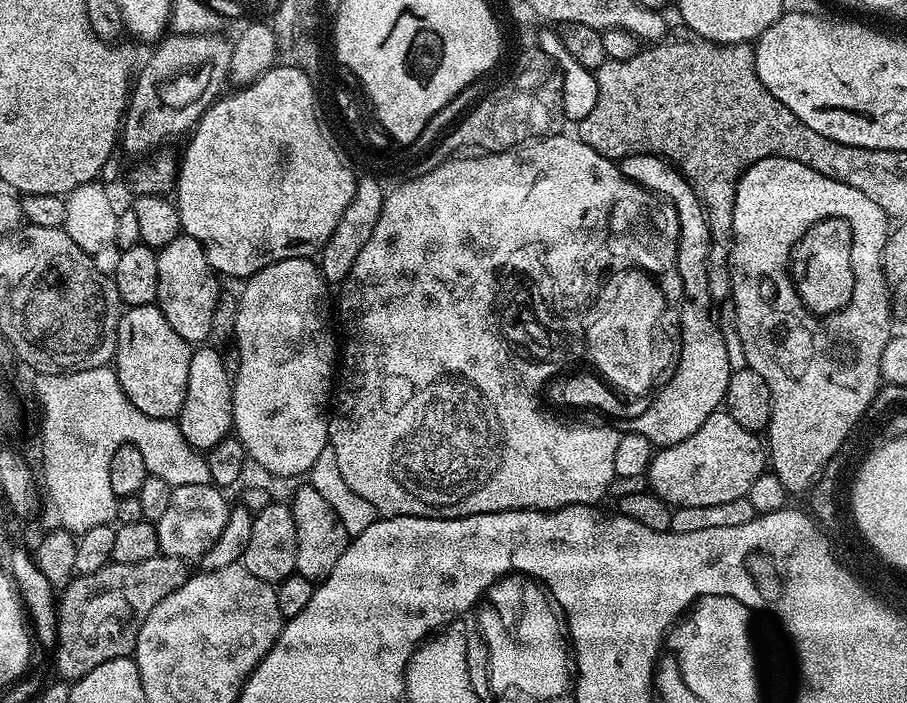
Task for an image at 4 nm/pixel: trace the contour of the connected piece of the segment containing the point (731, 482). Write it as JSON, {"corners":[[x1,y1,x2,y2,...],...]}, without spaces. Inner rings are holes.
{"corners":[[718,410,682,442,660,448,655,453,646,473,647,487,658,498,671,504,673,508,686,506,719,506,722,502,734,502,734,498,747,496,750,486,766,470,766,444,757,433,746,430,746,426,734,422,726,411]]}

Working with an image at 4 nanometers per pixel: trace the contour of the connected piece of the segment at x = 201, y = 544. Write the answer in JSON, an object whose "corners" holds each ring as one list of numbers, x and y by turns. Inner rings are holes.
{"corners":[[210,482,173,488,166,512,156,523,161,555,189,562,201,558,226,526,231,509,224,496,225,493]]}

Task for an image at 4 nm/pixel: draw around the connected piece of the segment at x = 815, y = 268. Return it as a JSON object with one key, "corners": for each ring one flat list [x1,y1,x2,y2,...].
{"corners":[[842,214,820,216,810,222,788,248,784,276,790,282,790,288,802,306,802,310,814,318,818,326,830,324,836,316,842,316,850,310,856,294,854,262,852,254,856,250,856,230,852,220]]}

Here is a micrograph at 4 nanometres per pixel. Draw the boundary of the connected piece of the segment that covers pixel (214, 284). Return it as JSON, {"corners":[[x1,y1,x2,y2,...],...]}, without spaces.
{"corners":[[178,235,156,253,158,258,158,294,156,304,166,322,182,334,189,344,196,346,207,341,212,334,214,306,222,291,218,273,208,265,204,248,194,238]]}

